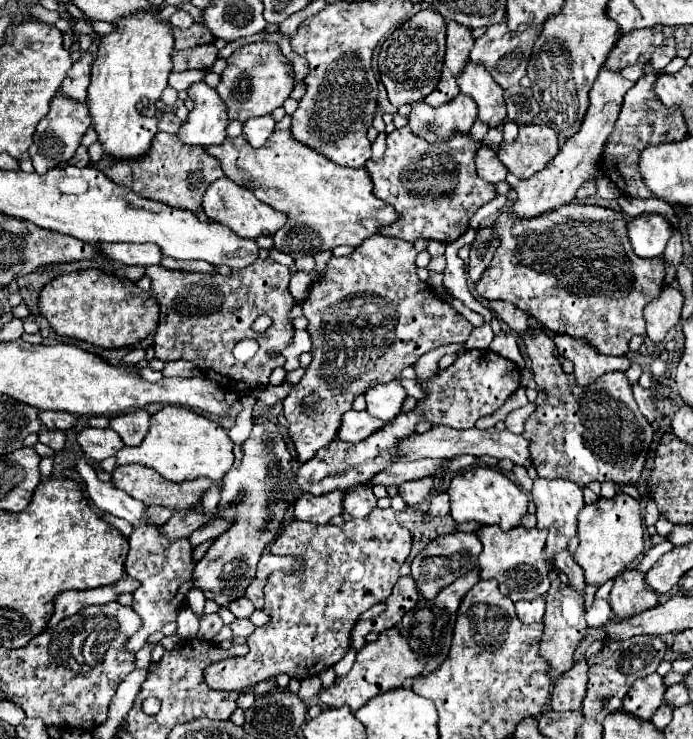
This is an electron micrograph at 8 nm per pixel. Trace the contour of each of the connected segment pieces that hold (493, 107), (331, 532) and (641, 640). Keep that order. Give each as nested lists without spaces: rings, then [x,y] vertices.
[[[468,63],[458,77],[460,93],[472,97],[478,103],[478,119],[488,127],[498,129],[506,119],[506,107],[500,85],[480,65]]]
[[[374,509],[372,515],[370,515],[368,519],[352,519],[352,521],[342,523],[342,525],[330,525],[330,523],[328,523],[328,525],[316,525],[316,523],[304,523],[304,521],[300,521],[300,519],[294,519],[294,521],[288,523],[288,525],[284,527],[284,531],[270,543],[270,553],[274,553],[274,555],[294,555],[294,557],[302,557],[302,559],[304,559],[304,569],[298,571],[298,573],[292,573],[292,575],[282,573],[282,571],[276,571],[276,573],[272,573],[272,575],[268,577],[268,583],[266,583],[266,587],[264,587],[264,613],[270,615],[270,621],[268,621],[266,625],[262,625],[262,627],[256,627],[256,631],[248,637],[248,647],[250,647],[248,655],[244,655],[244,657],[232,657],[232,659],[222,659],[222,661],[218,661],[218,663],[208,665],[208,667],[204,669],[204,681],[208,683],[208,687],[212,687],[212,689],[216,689],[216,691],[246,691],[246,689],[250,689],[252,685],[256,685],[256,683],[260,683],[260,681],[266,681],[266,679],[272,679],[272,677],[278,677],[278,675],[288,675],[290,679],[302,681],[302,679],[308,679],[308,677],[314,677],[314,675],[324,673],[326,669],[330,669],[332,665],[336,665],[336,663],[348,653],[348,649],[350,649],[350,635],[352,635],[352,629],[354,629],[358,617],[360,617],[366,609],[370,609],[374,603],[386,601],[386,597],[390,595],[390,591],[392,591],[396,579],[400,577],[400,565],[402,565],[402,563],[406,561],[406,557],[410,555],[410,549],[412,549],[412,535],[410,535],[408,529],[404,529],[404,527],[400,527],[400,525],[396,523],[396,517],[394,517],[394,511],[392,511],[392,509]]]
[[[638,635],[630,639],[594,639],[586,651],[586,661],[588,661],[588,693],[582,703],[582,715],[584,721],[588,723],[602,723],[606,715],[620,711],[624,695],[632,687],[636,679],[642,679],[650,673],[656,671],[660,661],[664,659],[666,645],[660,637],[650,637],[650,635]]]

